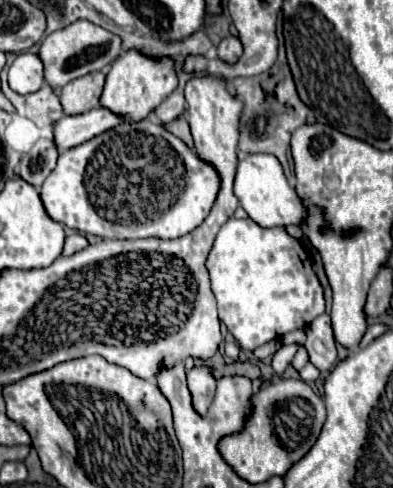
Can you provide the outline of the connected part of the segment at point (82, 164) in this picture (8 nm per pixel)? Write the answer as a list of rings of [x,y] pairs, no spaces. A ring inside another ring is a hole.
[[[142,120],[116,126],[62,152],[56,168],[40,188],[40,198],[46,214],[54,222],[84,234],[122,240],[152,236],[170,240],[202,224],[214,204],[218,188],[220,176],[210,164],[202,162],[198,154],[164,126]],[[166,190],[174,196],[166,198]]]

